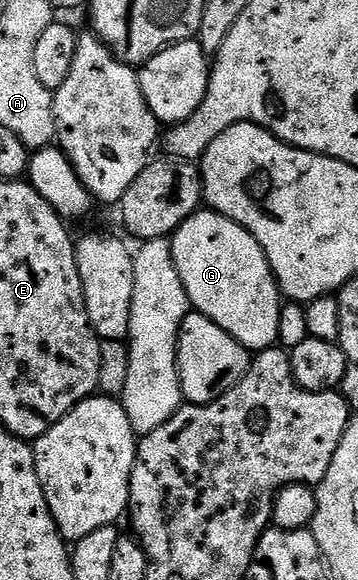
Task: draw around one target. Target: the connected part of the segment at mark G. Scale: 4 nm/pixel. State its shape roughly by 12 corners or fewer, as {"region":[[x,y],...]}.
{"region":[[234,220],[171,235],[191,309],[250,352],[280,334],[280,285]]}

